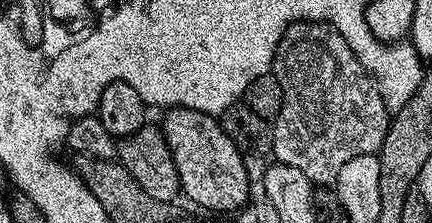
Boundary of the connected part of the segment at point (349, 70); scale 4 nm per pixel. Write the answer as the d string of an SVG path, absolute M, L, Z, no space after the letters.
M296 21L294 25L287 28L287 32L284 33L281 43L277 47L275 62L271 64L271 73L279 81L279 86L283 92L281 111L275 116L271 131L271 153L278 164L297 167L297 171L301 171L316 186L327 187L334 182L335 176L341 171L341 167L345 167L345 163L349 163L349 159L357 159L357 155L378 154L387 134L389 106L377 91L377 87L374 81L371 80L370 75L364 71L363 64L357 59L357 55L353 55L349 43L345 43L345 39L335 28L331 25L326 25L324 21Z

